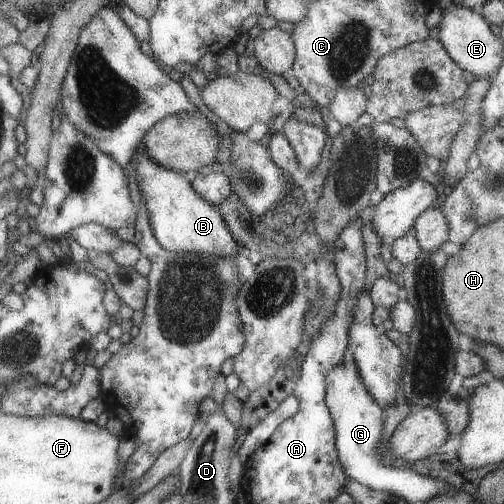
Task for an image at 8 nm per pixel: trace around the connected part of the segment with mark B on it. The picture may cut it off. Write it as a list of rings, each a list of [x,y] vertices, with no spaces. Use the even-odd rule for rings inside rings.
[[[141,148],[134,157],[135,174],[142,197],[148,206],[150,221],[161,246],[173,252],[204,254],[215,258],[237,257],[237,241],[231,234],[219,206],[203,200],[189,175],[163,168]]]

